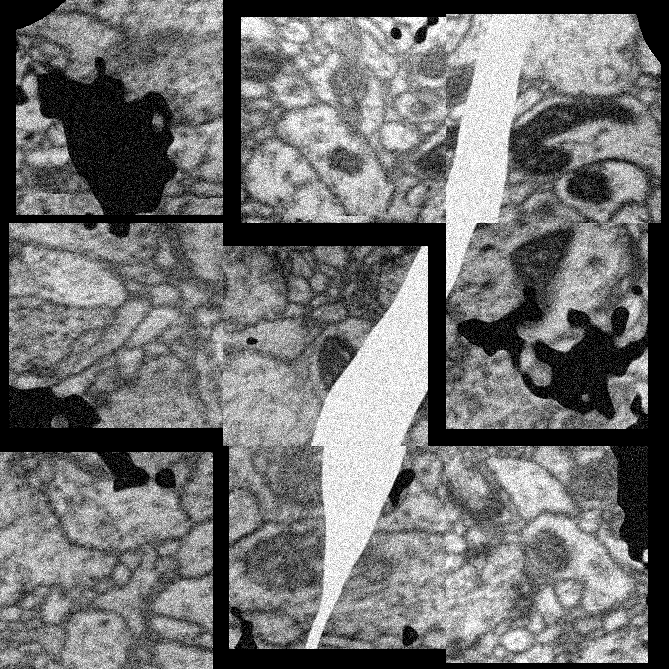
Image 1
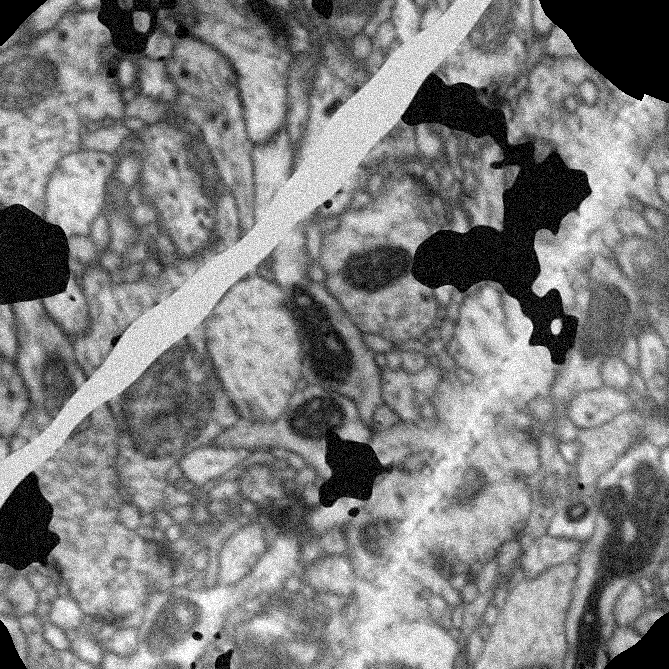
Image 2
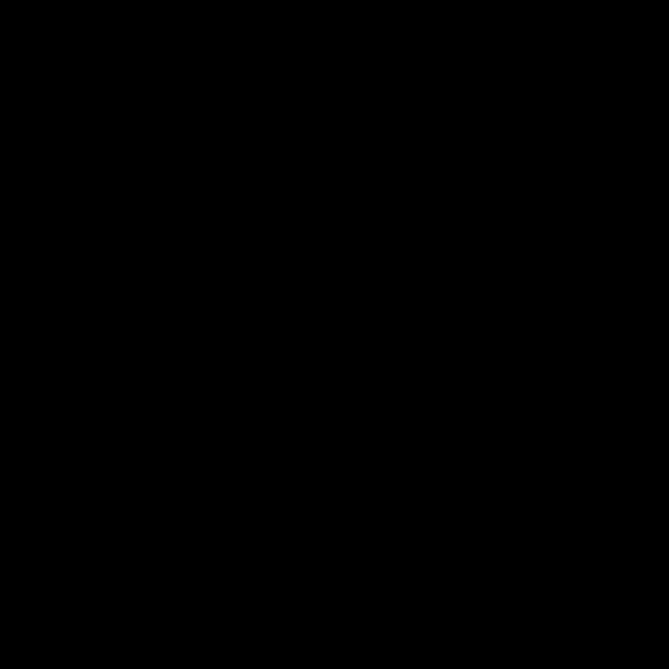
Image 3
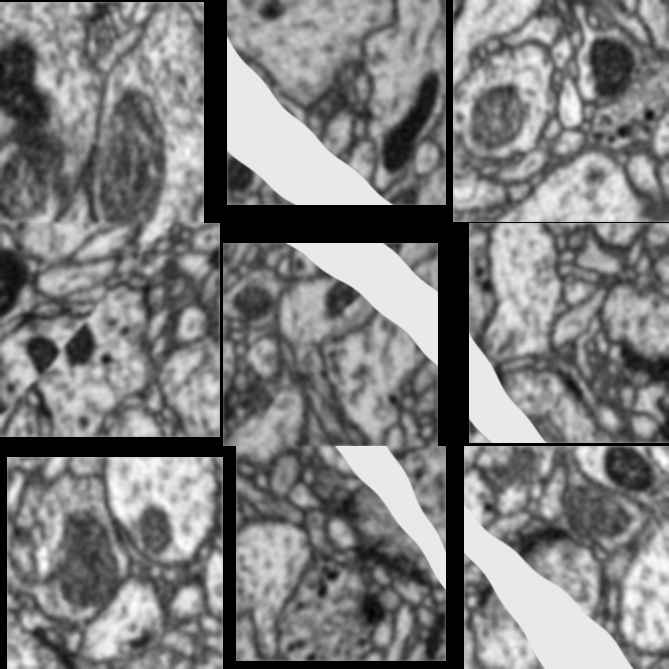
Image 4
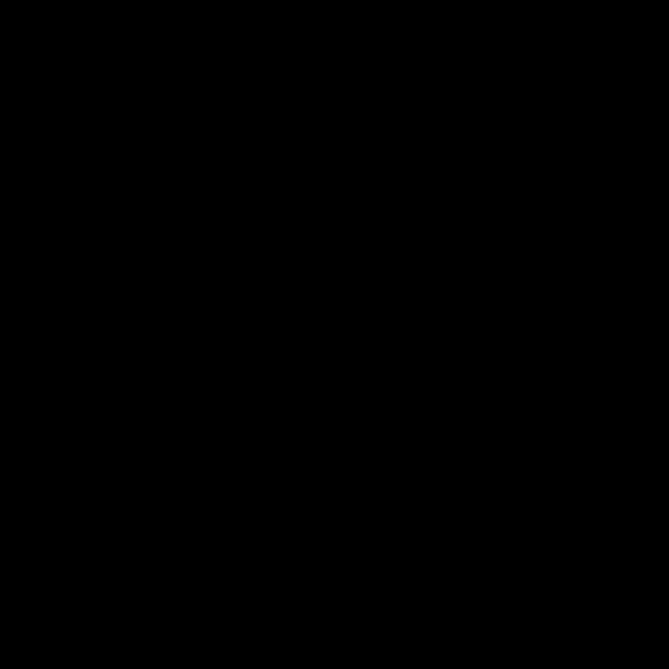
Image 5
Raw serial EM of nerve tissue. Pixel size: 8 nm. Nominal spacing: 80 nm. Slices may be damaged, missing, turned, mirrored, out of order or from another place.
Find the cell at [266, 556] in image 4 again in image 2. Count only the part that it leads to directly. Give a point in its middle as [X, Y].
[230, 18]

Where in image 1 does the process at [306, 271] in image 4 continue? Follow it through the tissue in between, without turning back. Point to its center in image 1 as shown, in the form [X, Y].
[394, 136]

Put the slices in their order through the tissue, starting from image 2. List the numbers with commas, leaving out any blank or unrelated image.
2, 1, 4

